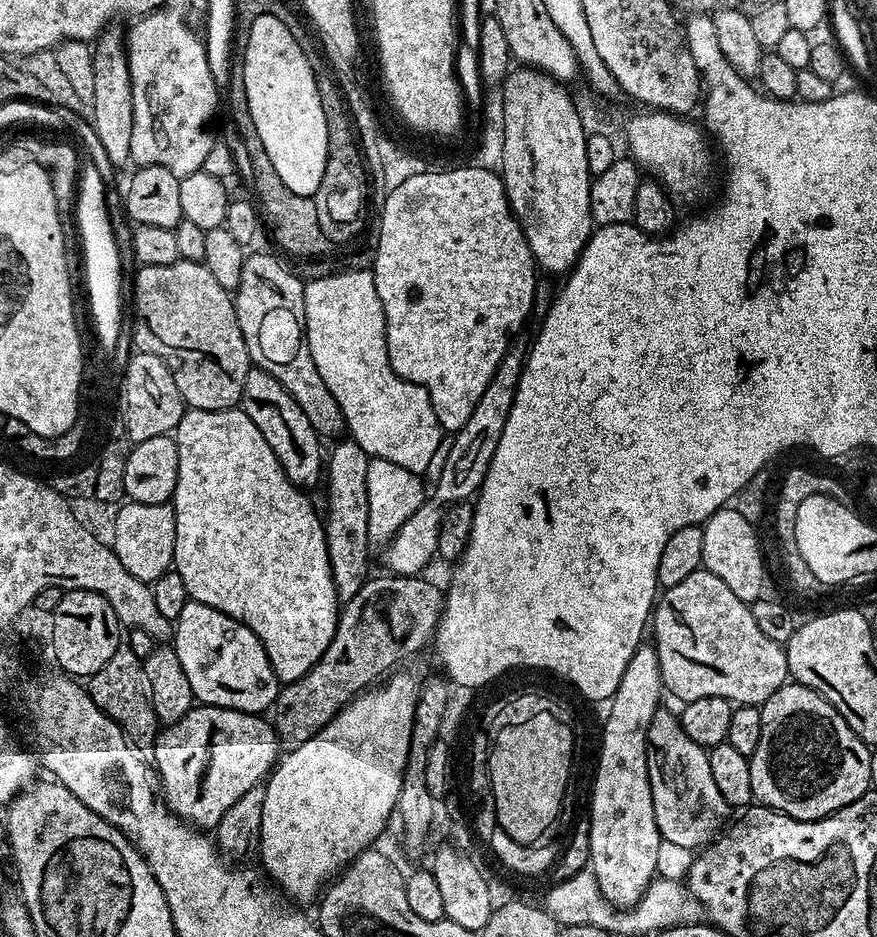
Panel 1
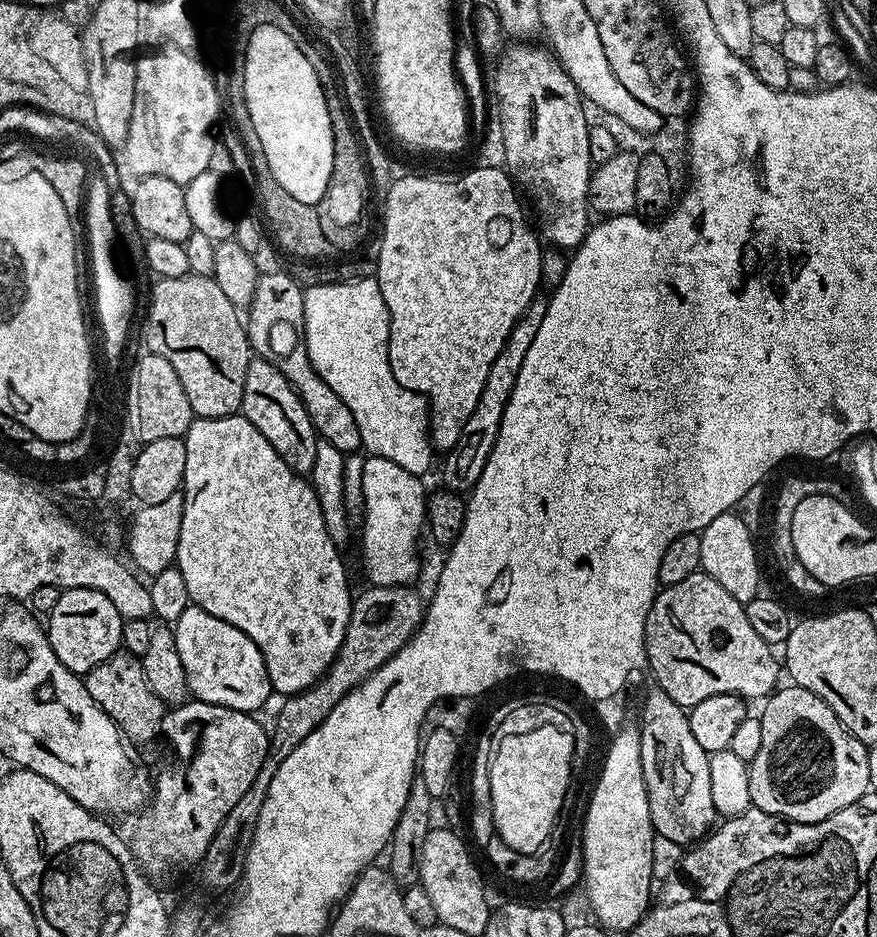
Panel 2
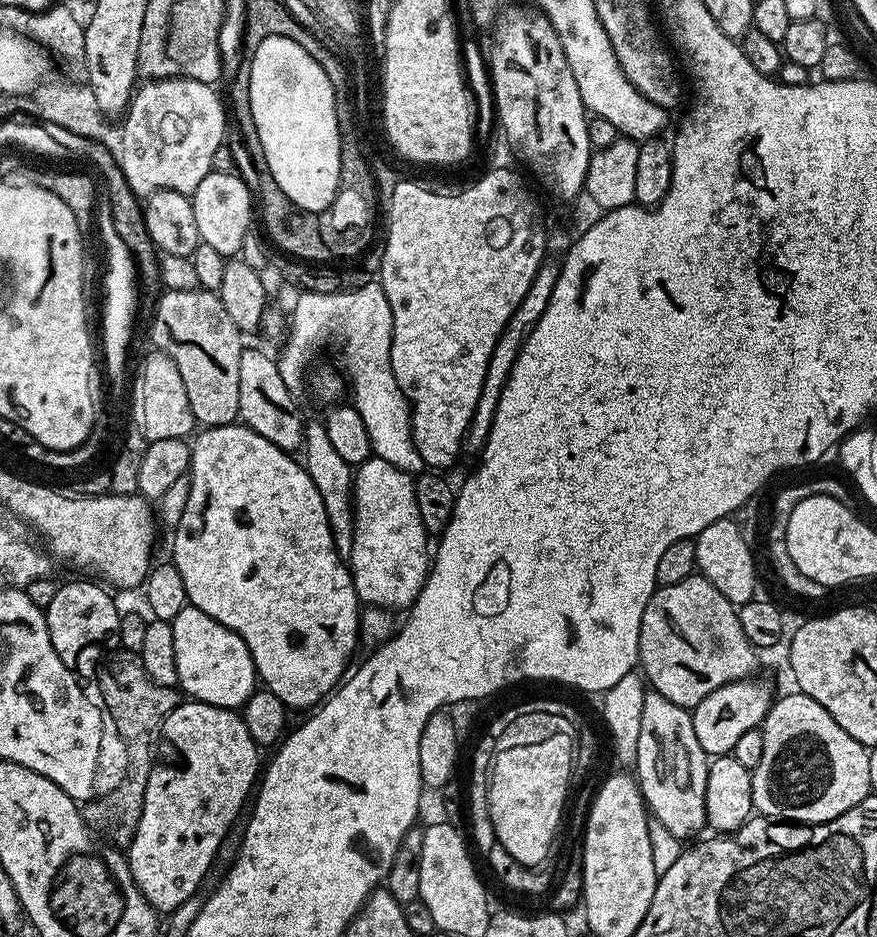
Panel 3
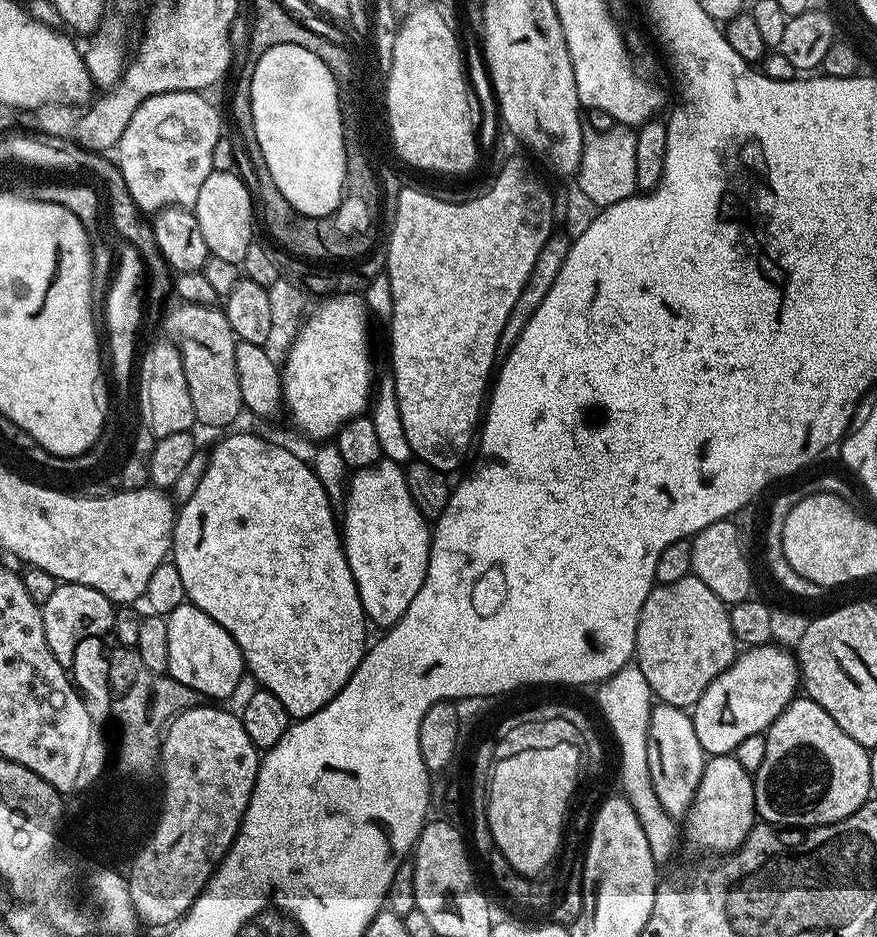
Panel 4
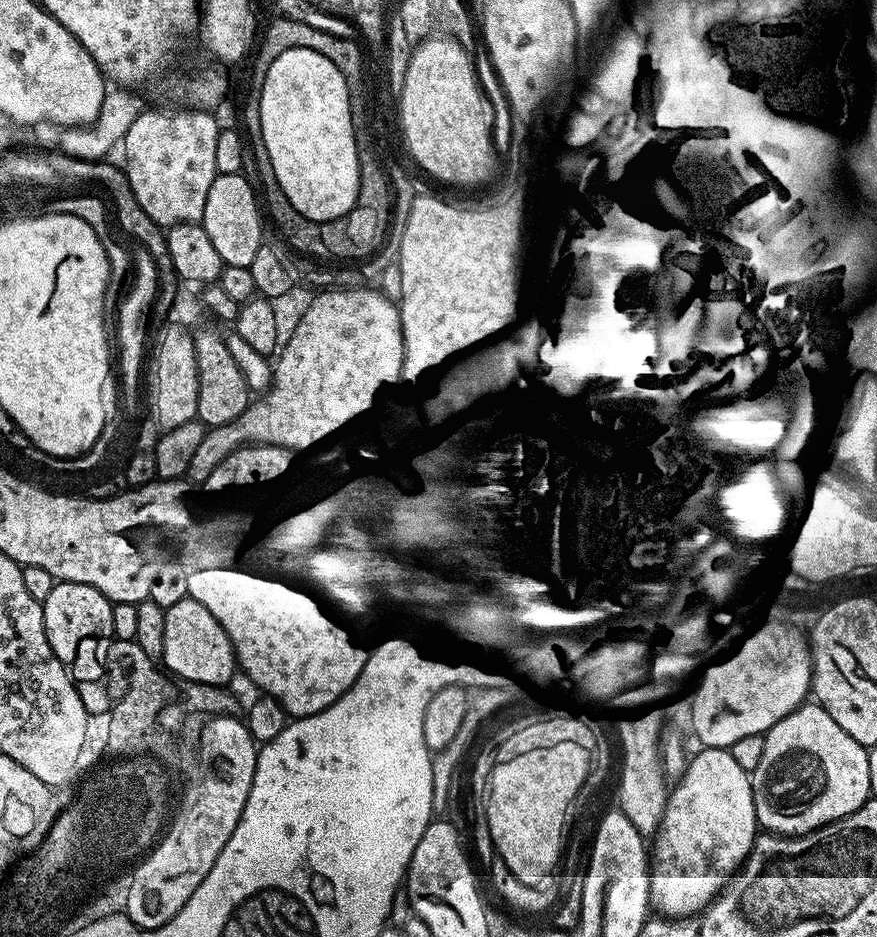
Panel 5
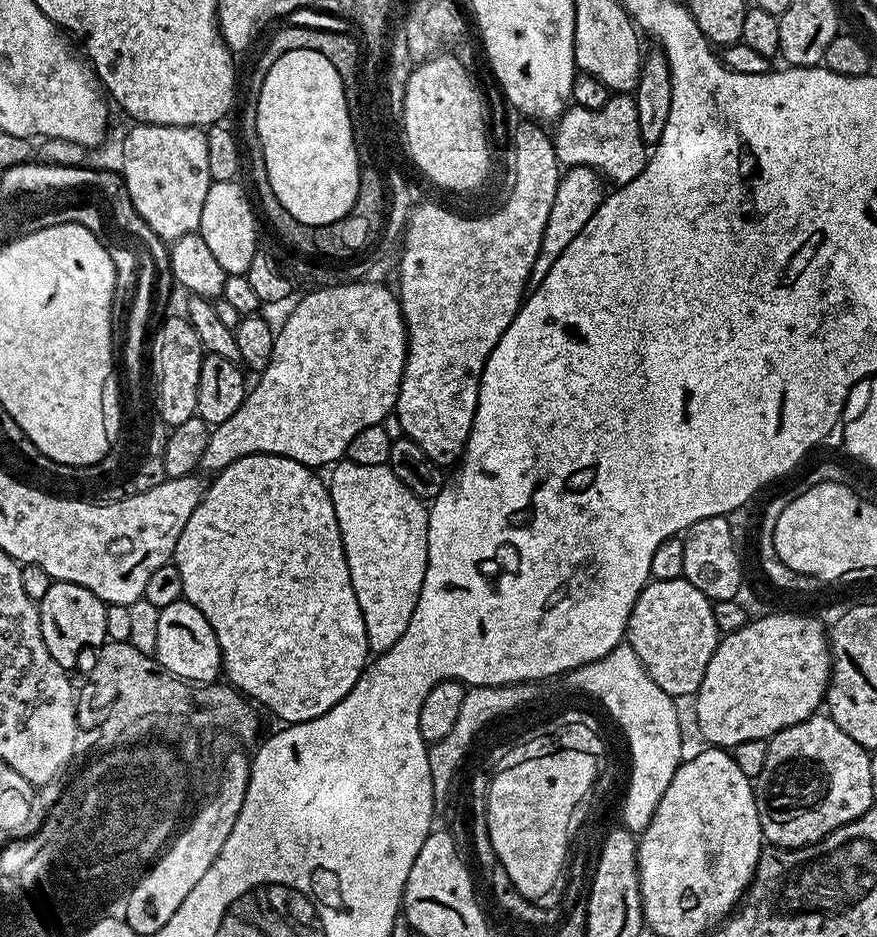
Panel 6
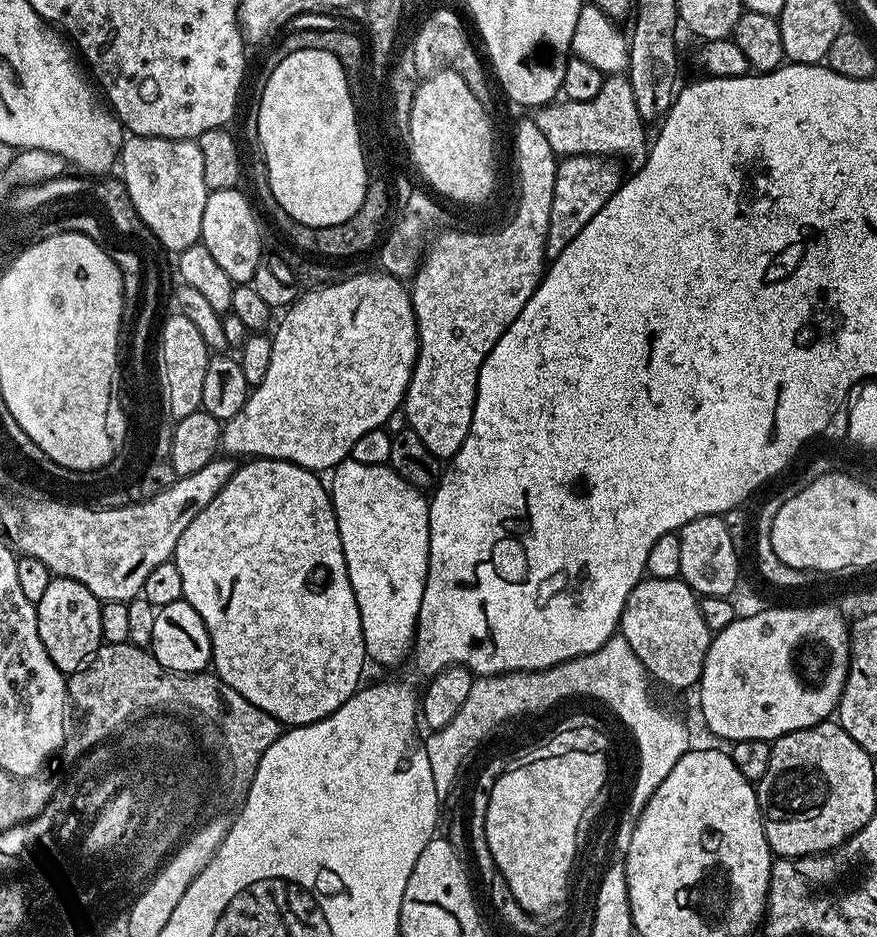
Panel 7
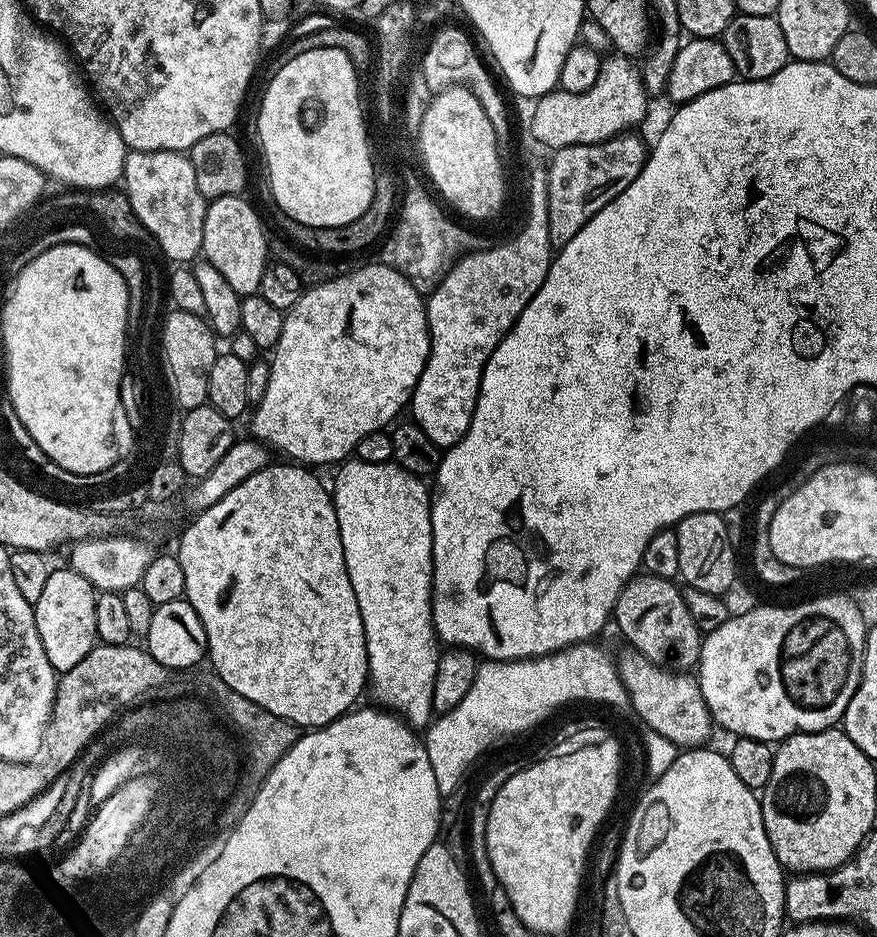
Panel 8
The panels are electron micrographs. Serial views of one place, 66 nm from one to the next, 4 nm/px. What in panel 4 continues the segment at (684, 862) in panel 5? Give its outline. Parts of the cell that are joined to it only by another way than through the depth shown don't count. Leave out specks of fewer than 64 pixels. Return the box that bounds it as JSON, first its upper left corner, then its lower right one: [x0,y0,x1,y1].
[682,755,757,854]

